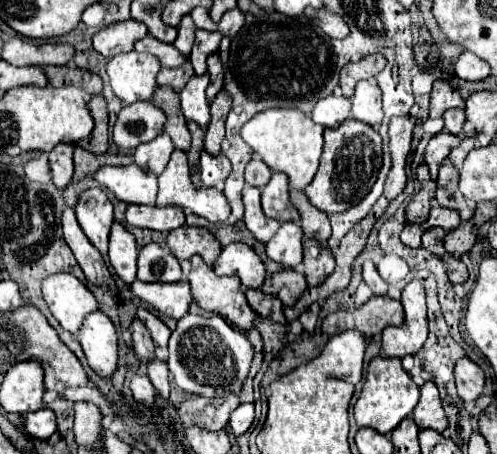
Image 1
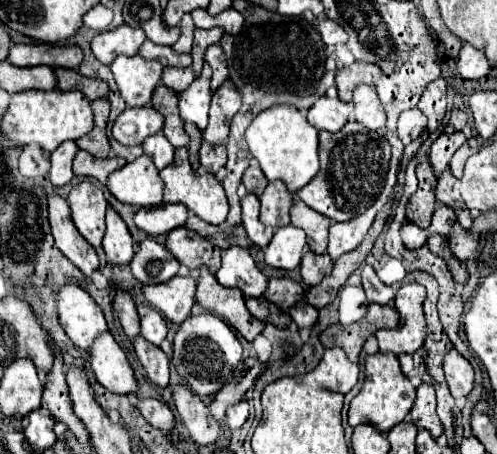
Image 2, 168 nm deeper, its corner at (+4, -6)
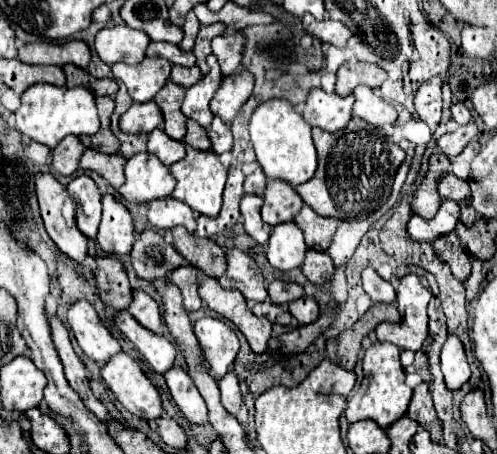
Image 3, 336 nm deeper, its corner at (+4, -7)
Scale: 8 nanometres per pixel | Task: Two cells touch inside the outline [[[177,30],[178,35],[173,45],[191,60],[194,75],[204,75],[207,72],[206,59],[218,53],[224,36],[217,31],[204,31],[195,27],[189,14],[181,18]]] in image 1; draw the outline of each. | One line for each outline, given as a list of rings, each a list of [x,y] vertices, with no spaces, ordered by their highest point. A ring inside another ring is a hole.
[[[189,14],[181,18],[181,22],[177,27],[178,35],[177,38],[175,38],[173,45],[178,49],[178,51],[181,51],[185,57],[189,58],[190,56],[196,39],[196,29],[198,29],[198,27],[195,27]]]
[[[196,29],[196,39],[188,60],[191,60],[194,75],[204,75],[207,72],[206,59],[218,53],[223,35],[217,31]]]

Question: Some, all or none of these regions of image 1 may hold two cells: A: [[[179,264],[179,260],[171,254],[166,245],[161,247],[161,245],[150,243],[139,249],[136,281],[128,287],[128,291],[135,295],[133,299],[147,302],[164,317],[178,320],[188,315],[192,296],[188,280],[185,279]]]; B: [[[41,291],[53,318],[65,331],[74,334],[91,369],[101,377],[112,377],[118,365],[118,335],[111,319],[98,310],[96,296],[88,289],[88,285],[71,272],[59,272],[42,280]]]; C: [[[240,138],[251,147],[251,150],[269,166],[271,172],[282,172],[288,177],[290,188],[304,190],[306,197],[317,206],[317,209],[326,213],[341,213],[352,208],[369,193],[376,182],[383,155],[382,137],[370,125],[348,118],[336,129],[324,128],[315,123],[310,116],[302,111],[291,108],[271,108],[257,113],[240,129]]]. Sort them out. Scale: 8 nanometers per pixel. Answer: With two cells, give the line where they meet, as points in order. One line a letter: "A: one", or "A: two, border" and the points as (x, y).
A: two, border (184, 279), (175, 282), (144, 282), (140, 279), (136, 280)
B: two, border (97, 310), (94, 309), (89, 312), (73, 333)
C: two, border (324, 128), (322, 153), (319, 157), (319, 162), (310, 182), (303, 189)

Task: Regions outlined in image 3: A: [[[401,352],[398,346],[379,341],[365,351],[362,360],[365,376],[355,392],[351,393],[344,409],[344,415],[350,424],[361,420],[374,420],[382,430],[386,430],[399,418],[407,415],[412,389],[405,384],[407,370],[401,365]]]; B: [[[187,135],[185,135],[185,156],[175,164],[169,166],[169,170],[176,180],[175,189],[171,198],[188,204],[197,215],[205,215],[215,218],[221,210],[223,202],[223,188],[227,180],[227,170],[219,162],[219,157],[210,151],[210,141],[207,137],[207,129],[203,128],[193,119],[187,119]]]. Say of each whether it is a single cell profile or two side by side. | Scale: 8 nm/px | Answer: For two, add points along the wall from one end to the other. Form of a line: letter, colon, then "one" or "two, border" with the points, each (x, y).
A: one
B: two, border (186, 145), (201, 151), (209, 151)

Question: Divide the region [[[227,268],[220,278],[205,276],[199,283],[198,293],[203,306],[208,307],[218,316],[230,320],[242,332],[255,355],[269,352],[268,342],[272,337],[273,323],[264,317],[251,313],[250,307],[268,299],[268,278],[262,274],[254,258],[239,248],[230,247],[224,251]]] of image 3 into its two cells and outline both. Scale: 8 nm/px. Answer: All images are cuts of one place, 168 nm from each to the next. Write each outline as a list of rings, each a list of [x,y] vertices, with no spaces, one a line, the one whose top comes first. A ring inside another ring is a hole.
[[[239,248],[224,251],[227,268],[218,279],[221,286],[238,290],[245,297],[248,307],[268,299],[268,278],[262,274],[254,258]]]
[[[205,276],[199,283],[198,293],[203,306],[230,320],[242,332],[255,355],[269,352],[267,343],[272,337],[273,323],[254,316],[241,292],[225,289],[218,278]]]

